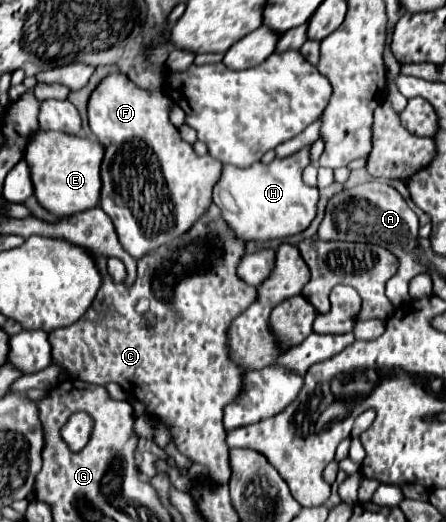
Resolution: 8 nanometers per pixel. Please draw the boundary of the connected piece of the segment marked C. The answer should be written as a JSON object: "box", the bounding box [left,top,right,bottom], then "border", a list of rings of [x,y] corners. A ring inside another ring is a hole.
{"box":[49,202,257,482],"border":[[[213,202],[213,204],[209,206],[209,210],[179,238],[179,244],[159,246],[159,248],[151,250],[149,254],[145,254],[143,258],[137,260],[137,280],[135,280],[131,286],[127,286],[127,284],[123,284],[123,282],[115,282],[115,280],[109,276],[109,272],[107,272],[107,262],[105,262],[105,258],[97,258],[97,256],[95,256],[95,262],[97,262],[97,268],[99,268],[99,272],[101,272],[103,284],[101,284],[101,288],[99,288],[93,304],[91,304],[91,306],[87,308],[87,312],[85,312],[75,324],[71,324],[69,328],[57,328],[57,330],[49,332],[49,344],[51,344],[53,364],[57,364],[57,366],[61,366],[63,370],[67,370],[69,376],[73,374],[73,378],[83,380],[83,382],[89,382],[89,384],[101,384],[101,386],[103,386],[105,382],[111,380],[111,382],[117,382],[125,392],[127,392],[127,388],[129,388],[129,394],[127,394],[127,396],[137,398],[139,402],[143,402],[145,410],[147,410],[149,414],[157,416],[157,418],[167,426],[167,430],[169,430],[169,434],[171,434],[173,444],[177,446],[177,450],[179,450],[183,456],[187,456],[191,462],[203,464],[203,466],[209,470],[211,478],[217,480],[217,482],[229,482],[229,474],[231,474],[231,470],[229,470],[229,446],[225,444],[225,428],[223,428],[223,422],[221,422],[221,418],[223,418],[223,408],[237,398],[237,394],[239,394],[239,390],[241,390],[243,374],[245,374],[243,368],[235,366],[235,364],[227,358],[227,350],[225,350],[225,330],[227,330],[227,326],[231,324],[231,320],[233,320],[235,316],[239,316],[243,310],[247,310],[247,308],[257,300],[257,288],[245,284],[245,282],[237,276],[237,266],[239,266],[239,262],[241,262],[241,258],[243,258],[243,254],[245,254],[245,248],[247,248],[247,242],[241,240],[241,238],[237,238],[237,234],[231,230],[231,226],[229,226],[229,224],[225,222],[225,218],[221,216],[219,206],[215,206],[215,202]],[[167,282],[177,282],[175,292],[173,292],[173,298],[171,298],[169,304],[167,304]]]}

